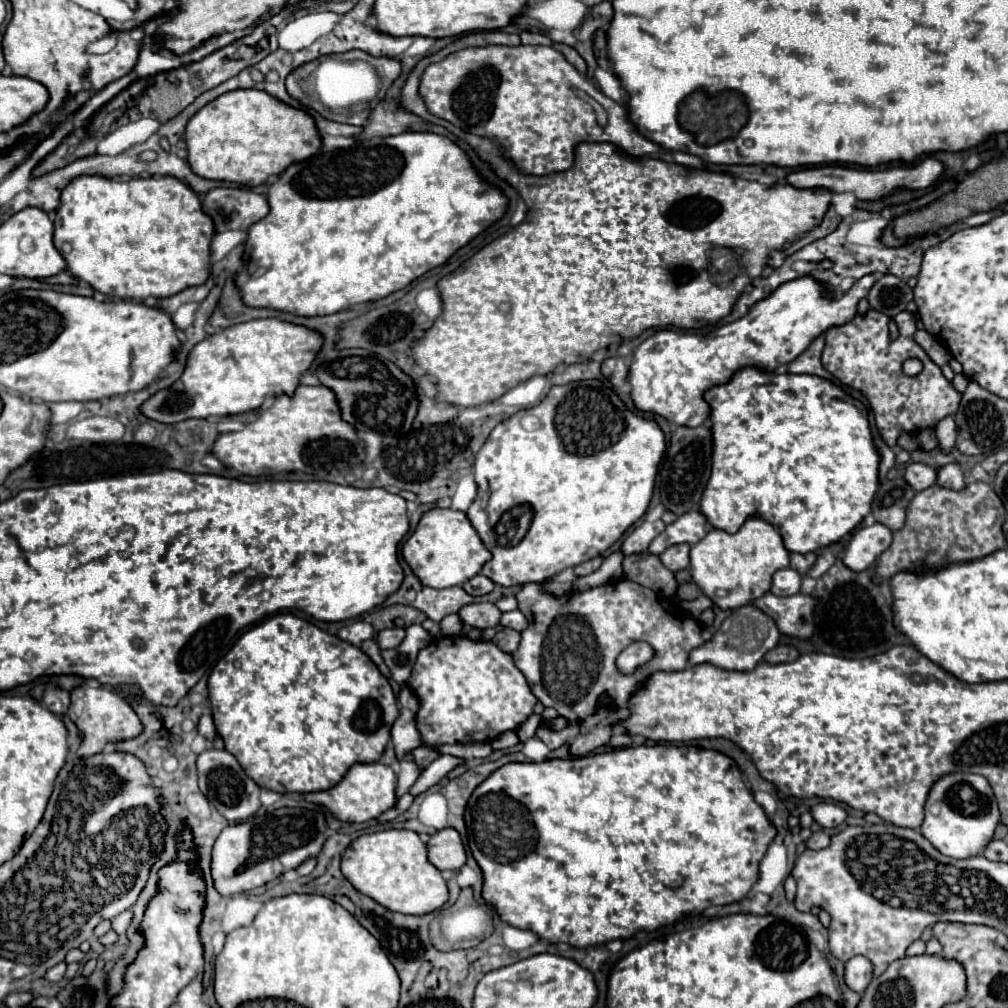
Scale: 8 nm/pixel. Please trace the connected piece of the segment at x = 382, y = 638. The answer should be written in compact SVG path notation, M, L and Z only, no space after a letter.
M387 628L387 630L381 630L377 634L377 638L379 638L379 648L397 648L405 638L405 630L403 628Z

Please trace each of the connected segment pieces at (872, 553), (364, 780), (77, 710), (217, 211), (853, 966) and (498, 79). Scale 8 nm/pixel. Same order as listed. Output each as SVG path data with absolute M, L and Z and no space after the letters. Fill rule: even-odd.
M873 524L873 526L863 526L859 528L851 542L847 544L843 564L849 570L863 572L873 562L879 558L881 552L885 552L891 546L891 530L883 524Z
M381 762L355 764L345 774L345 778L337 786L333 786L331 790L311 792L311 794L305 794L303 798L307 802L325 806L337 820L343 820L343 822L367 822L367 820L377 818L381 812L395 806L395 782L397 782L395 772L389 766L381 764Z
M77 688L71 694L69 718L77 724L79 732L83 734L83 742L77 750L79 756L93 756L97 752L103 752L103 748L111 742L133 740L143 732L143 724L135 710L129 706L129 702L107 688Z
M246 187L238 188L215 188L205 196L203 210L213 218L215 230L247 230L251 224L259 222L269 214L269 202L263 194L255 194L251 189Z
M855 956L845 964L845 982L853 992L863 994L863 990L871 984L871 980L873 980L873 966L867 958Z
M521 44L515 48L459 50L423 72L419 94L435 116L469 128L473 134L497 138L523 174L543 176L571 168L579 142L611 142L629 156L665 152L635 130L625 106L599 92L551 46ZM595 104L605 112L603 122L595 112Z

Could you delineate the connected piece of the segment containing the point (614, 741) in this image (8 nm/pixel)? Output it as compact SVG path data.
M615 728L613 734L611 734L611 738L609 738L609 746L611 748L623 748L623 746L629 746L629 744L631 744L631 736L625 734L623 728L621 730Z

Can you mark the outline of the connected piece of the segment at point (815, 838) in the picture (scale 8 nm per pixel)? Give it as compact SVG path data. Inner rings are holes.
M813 832L813 836L807 840L807 848L811 850L821 850L821 848L827 848L831 844L831 836L827 832Z

